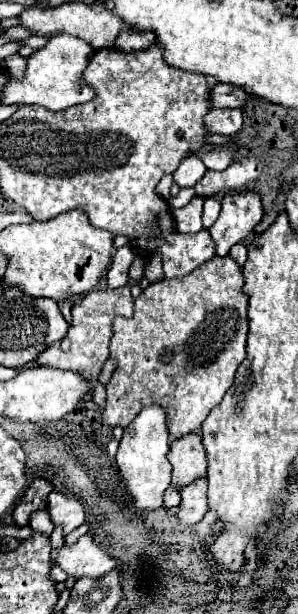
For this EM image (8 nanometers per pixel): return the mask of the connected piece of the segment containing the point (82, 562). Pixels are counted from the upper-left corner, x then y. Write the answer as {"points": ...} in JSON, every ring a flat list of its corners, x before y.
{"points":[[84,534,78,538,76,544,64,546,58,552,56,564,62,566,68,576,100,578,116,566,116,560,108,552,104,552,104,548,96,544,90,534]]}

